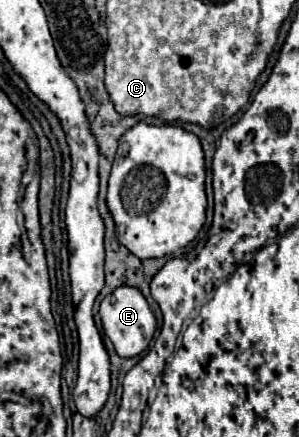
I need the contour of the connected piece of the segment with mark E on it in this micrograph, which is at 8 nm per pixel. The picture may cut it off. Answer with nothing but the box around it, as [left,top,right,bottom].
[99,285,157,357]

